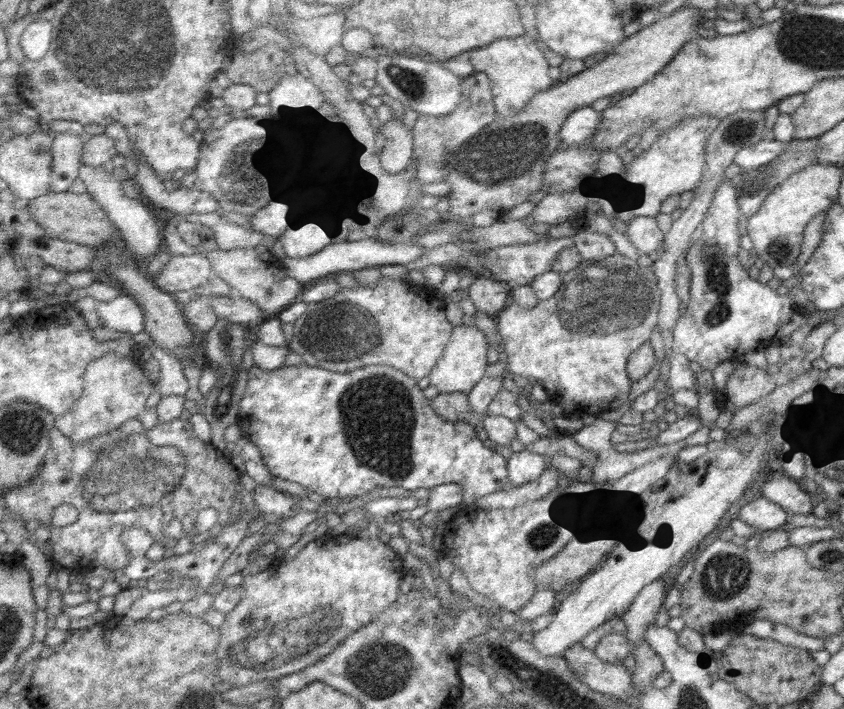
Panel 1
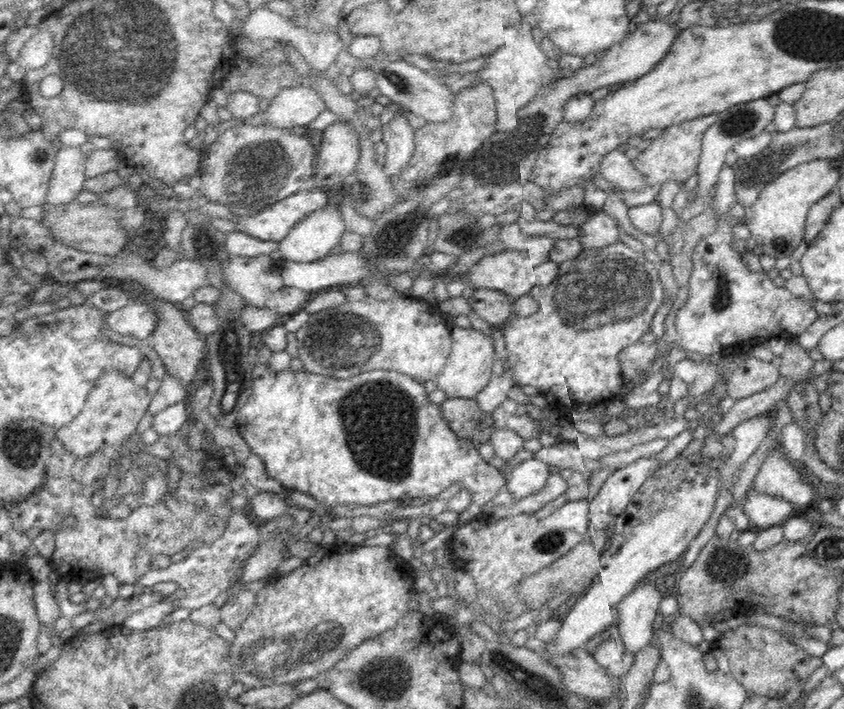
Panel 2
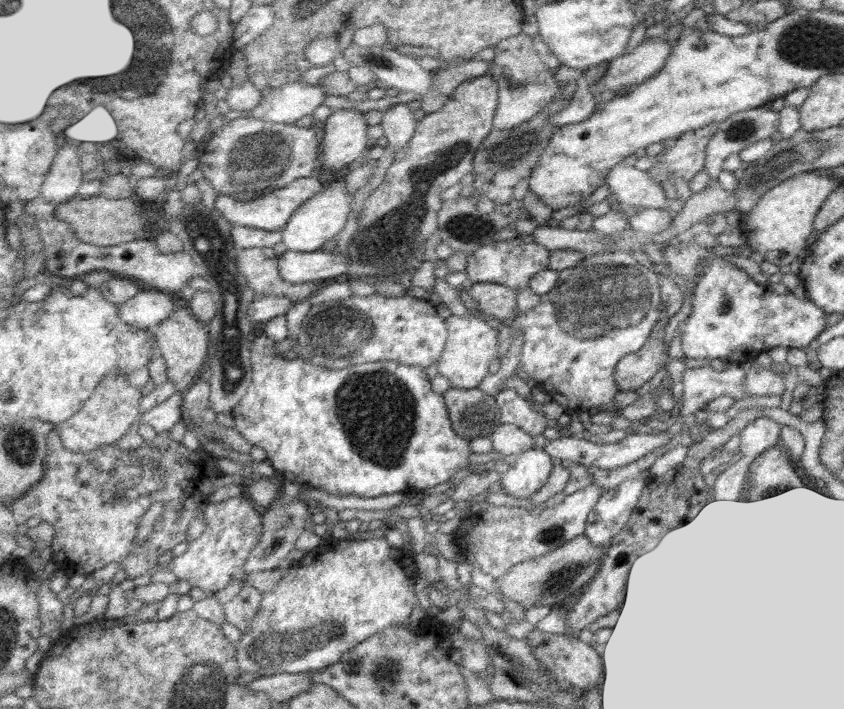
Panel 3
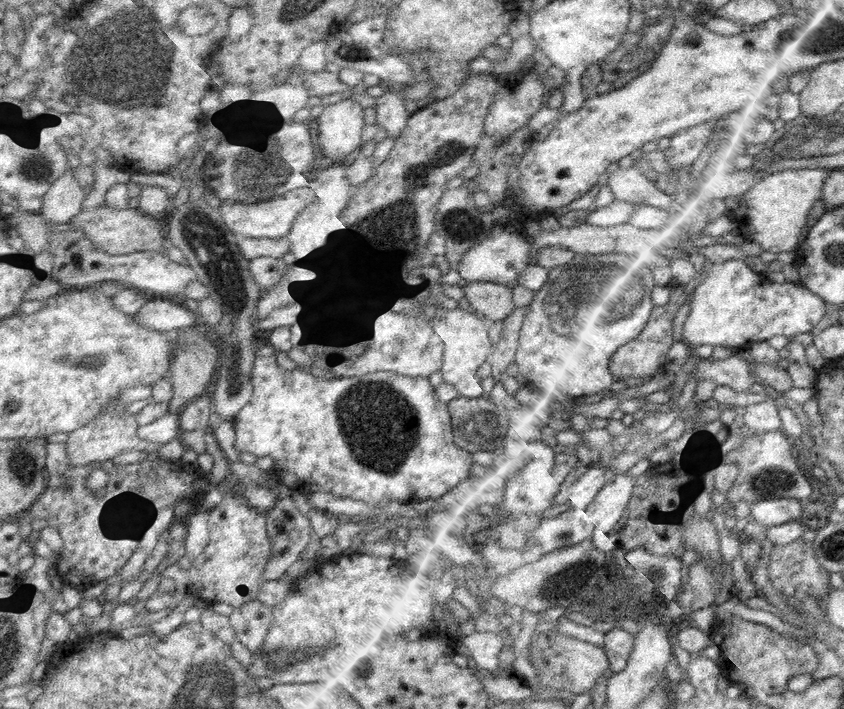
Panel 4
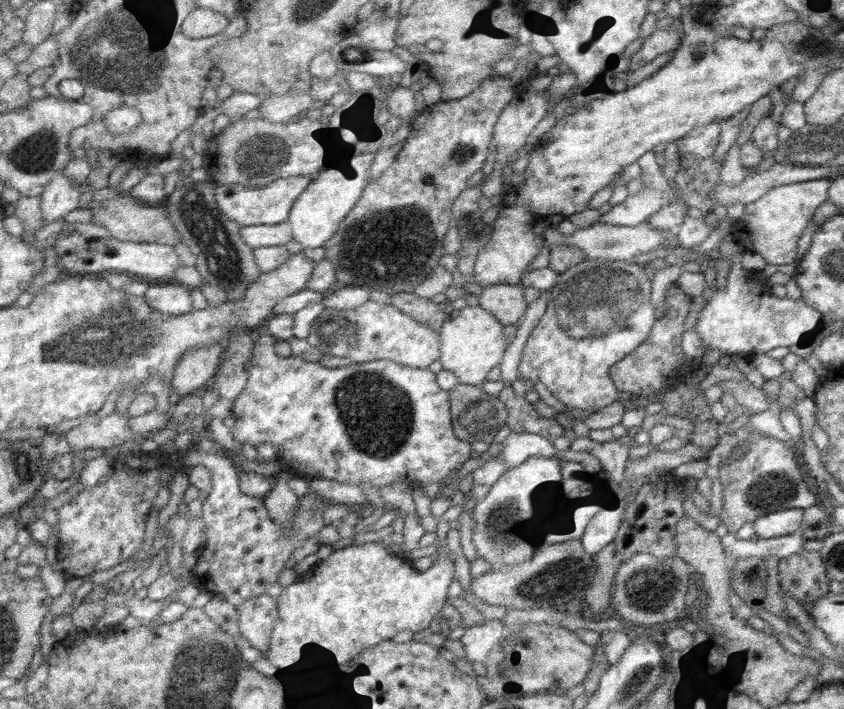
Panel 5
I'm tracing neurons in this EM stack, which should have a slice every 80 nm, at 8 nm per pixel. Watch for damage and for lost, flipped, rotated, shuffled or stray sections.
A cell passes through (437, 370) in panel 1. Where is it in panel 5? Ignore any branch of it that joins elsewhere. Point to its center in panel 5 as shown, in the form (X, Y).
(471, 341)

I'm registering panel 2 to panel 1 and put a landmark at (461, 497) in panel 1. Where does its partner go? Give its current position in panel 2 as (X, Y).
(462, 505)

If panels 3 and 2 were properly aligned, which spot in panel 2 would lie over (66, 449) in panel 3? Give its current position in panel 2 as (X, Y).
(67, 457)

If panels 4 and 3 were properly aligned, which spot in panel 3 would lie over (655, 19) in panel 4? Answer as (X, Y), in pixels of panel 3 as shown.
(664, 21)

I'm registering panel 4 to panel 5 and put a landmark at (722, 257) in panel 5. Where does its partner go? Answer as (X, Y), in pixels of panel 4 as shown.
(720, 246)

